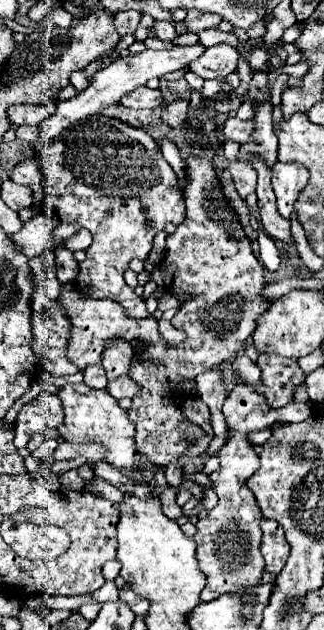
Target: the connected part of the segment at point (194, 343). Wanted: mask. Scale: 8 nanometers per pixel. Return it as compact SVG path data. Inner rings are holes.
M187 157L185 175L187 185L183 193L187 217L179 223L173 235L167 235L167 251L161 261L165 291L175 295L193 295L179 305L175 317L171 319L173 327L187 333L187 339L181 345L167 349L158 332L158 320L151 316L131 319L123 309L101 315L99 299L79 297L71 285L65 285L59 295L73 325L69 355L79 369L101 363L103 351L113 339L131 343L135 351L131 377L141 385L141 391L133 397L129 417L137 431L137 451L145 453L159 465L167 465L169 461L181 457L197 443L199 437L205 435L197 423L183 415L183 379L195 379L199 373L215 365L233 361L243 343L255 331L257 317L261 317L271 305L263 297L263 289L267 285L263 275L265 269L257 261L251 249L251 239L245 235L235 209L231 209L211 161L203 157ZM189 435L193 441L187 441Z

